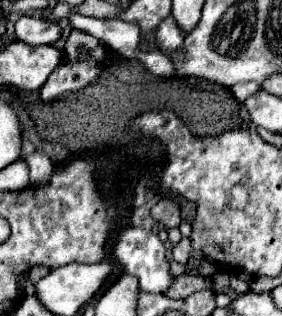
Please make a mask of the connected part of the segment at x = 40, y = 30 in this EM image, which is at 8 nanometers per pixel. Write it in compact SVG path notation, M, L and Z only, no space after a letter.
M22 16L16 22L16 36L24 44L40 46L40 44L54 44L62 36L62 28L58 22L46 20L46 18L32 18Z

